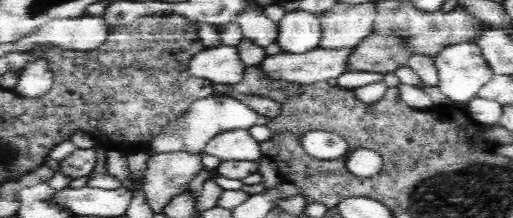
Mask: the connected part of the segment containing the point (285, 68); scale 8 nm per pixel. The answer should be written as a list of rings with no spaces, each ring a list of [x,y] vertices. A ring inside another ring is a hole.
[[[318,47],[305,53],[268,56],[261,67],[273,78],[284,78],[301,84],[327,81],[349,72],[349,60],[355,47]]]

